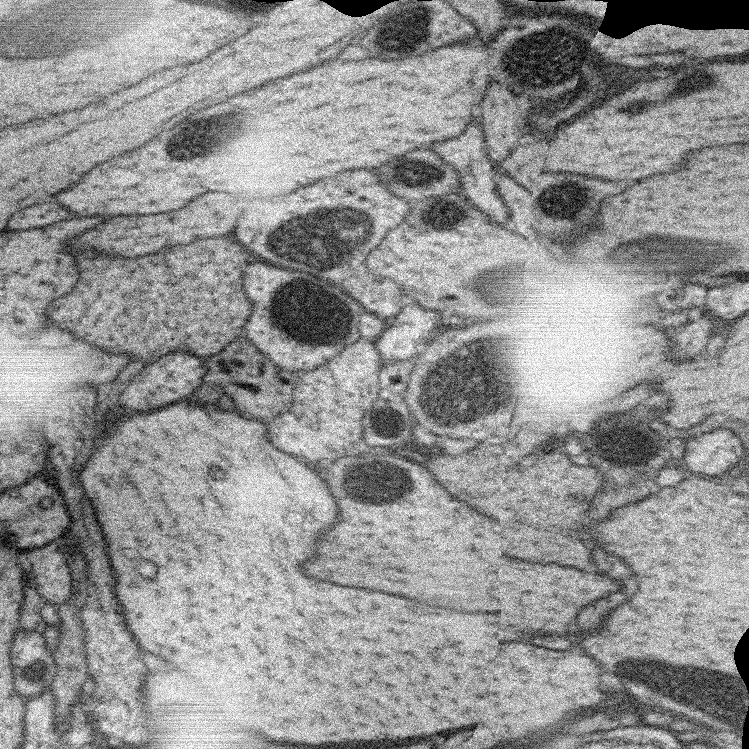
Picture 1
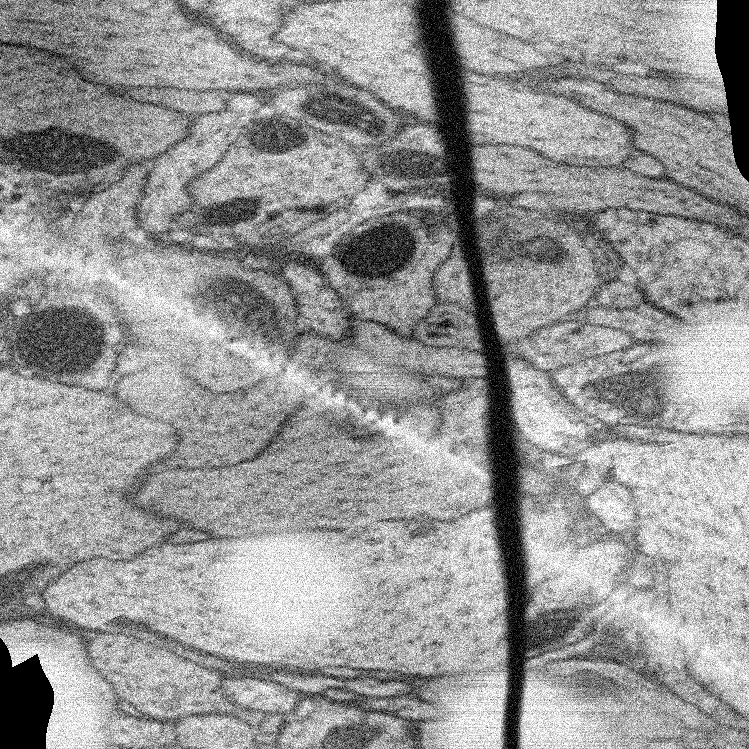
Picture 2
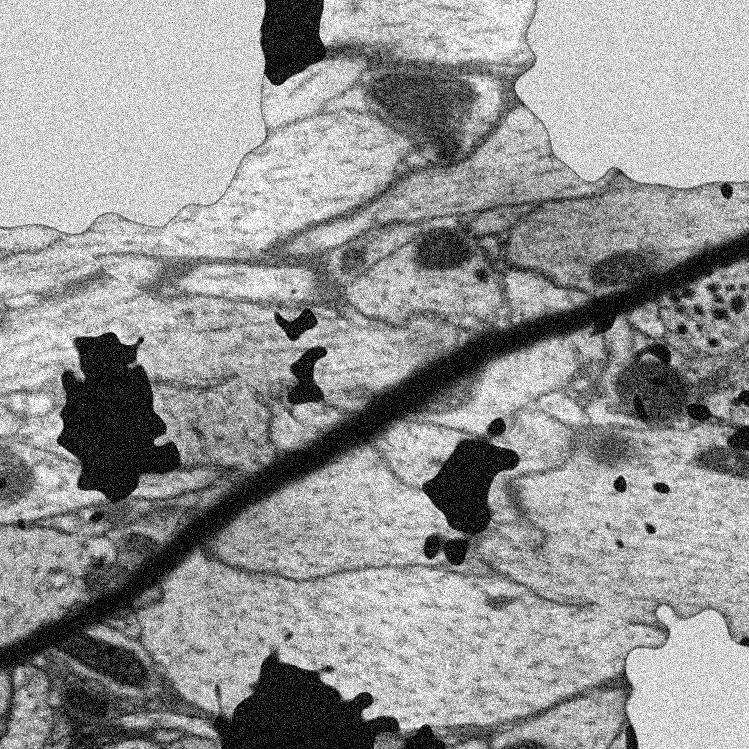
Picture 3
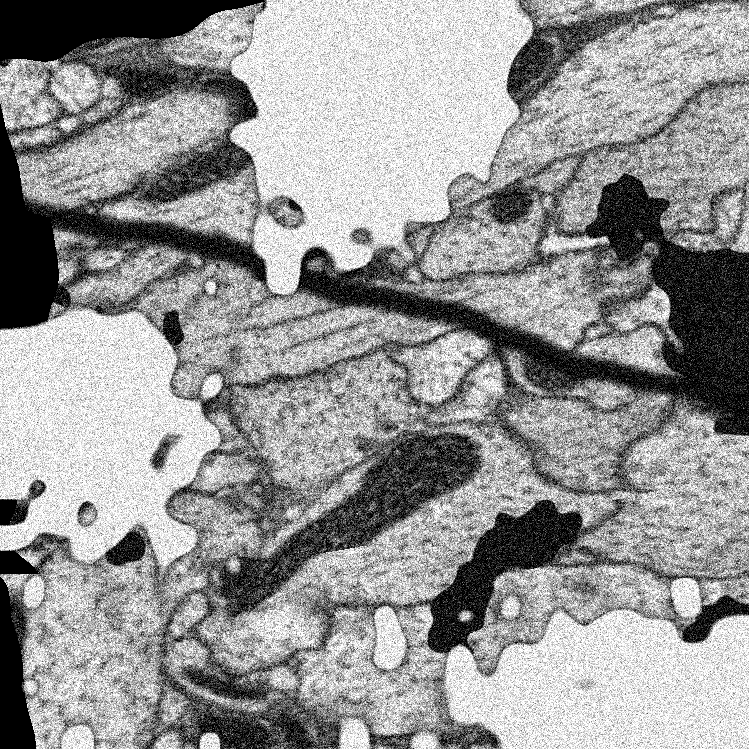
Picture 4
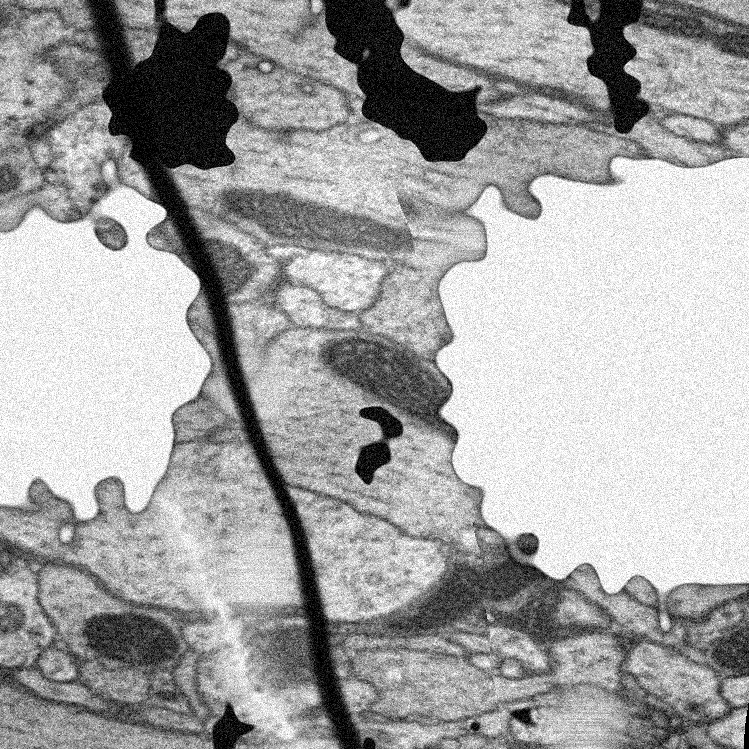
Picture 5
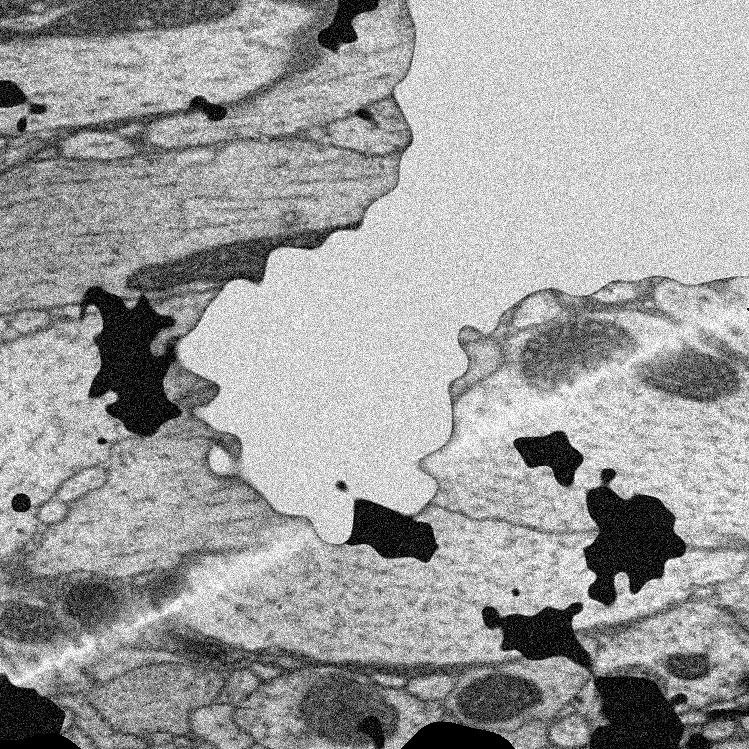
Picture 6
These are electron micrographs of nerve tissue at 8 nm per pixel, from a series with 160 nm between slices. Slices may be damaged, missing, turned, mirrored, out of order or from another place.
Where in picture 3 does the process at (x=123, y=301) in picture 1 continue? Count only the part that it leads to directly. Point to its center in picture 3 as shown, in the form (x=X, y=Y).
(x=229, y=426)

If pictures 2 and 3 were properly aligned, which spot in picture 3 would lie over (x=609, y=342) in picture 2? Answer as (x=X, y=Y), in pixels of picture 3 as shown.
(x=47, y=436)

